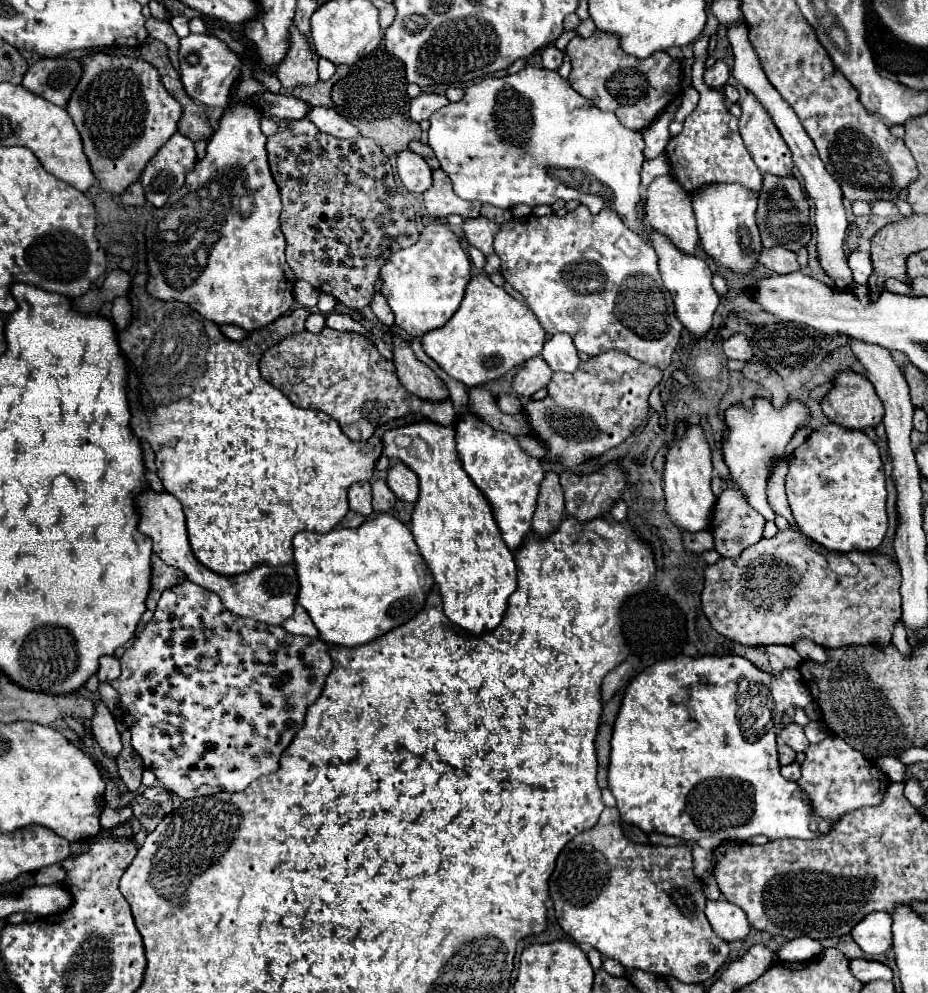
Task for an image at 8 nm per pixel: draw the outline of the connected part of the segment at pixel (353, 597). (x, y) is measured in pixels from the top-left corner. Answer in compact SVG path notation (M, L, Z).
M390 514L366 520L358 528L334 528L326 534L298 532L294 564L300 580L298 604L306 608L324 642L358 646L412 620L434 586L410 528Z

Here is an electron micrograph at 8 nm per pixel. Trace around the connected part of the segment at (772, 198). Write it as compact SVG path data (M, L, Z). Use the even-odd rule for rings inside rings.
M764 174L764 184L762 184L762 194L758 198L758 212L756 212L756 222L762 234L762 244L764 248L776 248L784 246L788 250L800 250L806 246L812 238L810 230L810 218L808 218L808 198L802 192L802 186L794 176L788 178L776 178L772 174Z

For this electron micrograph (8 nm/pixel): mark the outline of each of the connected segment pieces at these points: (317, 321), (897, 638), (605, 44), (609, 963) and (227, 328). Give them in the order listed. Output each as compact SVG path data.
M312 312L312 314L308 316L308 320L306 320L306 330L308 330L308 332L318 334L324 326L326 326L326 320L324 320L324 316L322 316L320 312Z
M898 622L896 624L896 628L894 628L894 636L892 636L892 644L904 654L904 656L908 656L908 654L912 654L912 648L910 648L910 644L908 644L908 632L904 630L904 626Z
M596 30L590 38L576 36L566 46L572 62L568 82L586 98L594 100L600 110L614 112L622 126L630 130L648 128L660 112L664 112L682 94L682 70L680 62L666 52L656 52L638 60L620 48L620 38Z
M610 958L603 959L602 967L607 973L609 973L612 976L616 977L626 976L626 969L620 963Z
M222 324L222 326L220 326L220 332L222 332L226 338L230 338L230 340L242 340L242 338L248 336L246 330L242 330L240 326L234 326L234 324Z

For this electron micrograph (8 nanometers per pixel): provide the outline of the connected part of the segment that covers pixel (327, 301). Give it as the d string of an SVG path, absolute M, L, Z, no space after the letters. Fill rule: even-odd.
M322 292L322 294L320 294L320 300L318 300L318 304L316 304L316 308L318 308L320 312L324 312L324 314L330 314L330 312L336 310L336 298Z

